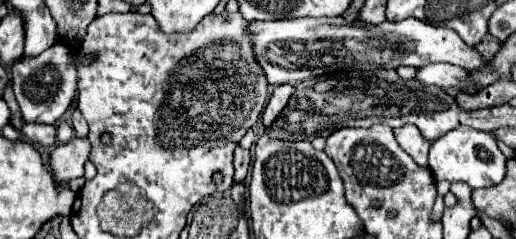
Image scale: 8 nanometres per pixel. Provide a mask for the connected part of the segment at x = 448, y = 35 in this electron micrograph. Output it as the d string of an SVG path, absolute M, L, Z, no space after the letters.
M342 16L277 19L251 23L247 31L251 33L257 63L269 85L297 83L341 69L397 69L401 65L425 67L429 63L451 63L467 71L481 71L489 65L489 61L479 55L475 47L469 47L455 31L417 19L397 23L383 21L381 25L367 25L361 21L347 23Z

